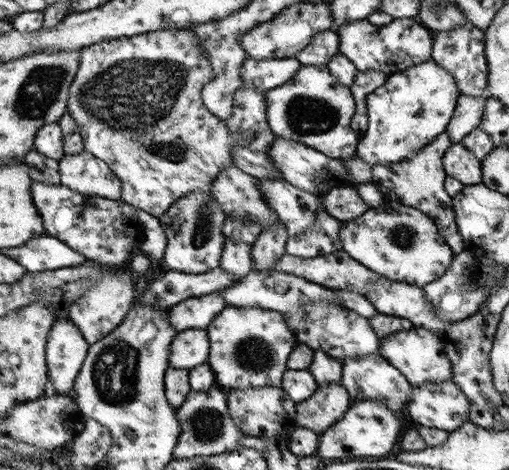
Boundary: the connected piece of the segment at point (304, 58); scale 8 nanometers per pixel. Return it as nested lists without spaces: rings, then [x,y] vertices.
[[[323,30],[312,35],[312,40],[294,55],[304,65],[326,65],[329,58],[338,52],[338,35],[335,30]]]

